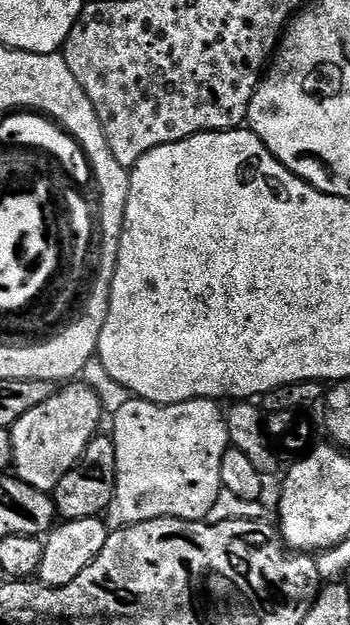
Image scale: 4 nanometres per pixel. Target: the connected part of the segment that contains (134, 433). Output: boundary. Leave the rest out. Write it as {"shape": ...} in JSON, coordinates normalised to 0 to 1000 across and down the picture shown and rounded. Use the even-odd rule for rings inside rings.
{"shape":[[[369,635],[360,640],[360,645],[323,664],[317,701],[329,712],[329,750],[334,752],[334,762],[329,763],[329,789],[306,819],[309,842],[323,846],[371,843],[389,837],[431,834],[434,830],[594,832],[600,829],[597,822],[609,818],[609,810],[620,805],[620,797],[637,792],[631,746],[637,744],[637,731],[660,714],[654,694],[649,693],[649,680],[643,678],[646,659],[637,656],[634,646],[614,638],[537,638],[500,648],[454,648],[451,645],[434,645],[417,638],[394,638],[389,635]]]}

